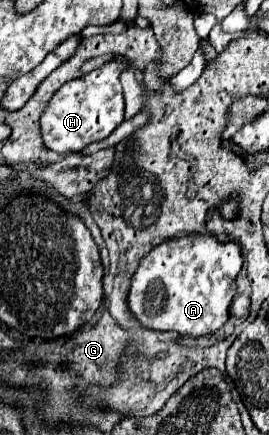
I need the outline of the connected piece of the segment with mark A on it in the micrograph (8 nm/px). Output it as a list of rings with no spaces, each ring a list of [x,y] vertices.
[[[192,235],[162,241],[144,255],[132,273],[128,305],[136,319],[154,331],[200,337],[218,331],[228,319],[228,307],[236,293],[236,275],[242,255],[236,243],[218,243],[212,235]]]

